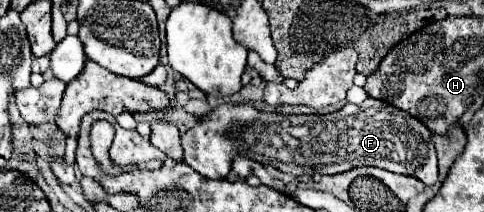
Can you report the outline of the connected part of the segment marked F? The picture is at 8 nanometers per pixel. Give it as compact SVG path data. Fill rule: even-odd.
M368 97L360 105L346 103L340 111L326 113L326 115L280 115L280 113L264 113L254 109L248 103L224 103L204 115L192 129L182 135L182 149L184 149L184 163L196 169L206 179L226 179L236 157L248 157L262 165L272 165L282 173L290 173L294 177L300 175L338 175L346 173L354 167L380 167L392 173L410 175L420 179L426 185L432 185L438 179L438 159L432 143L432 133L424 123L416 117L392 107L384 101Z

